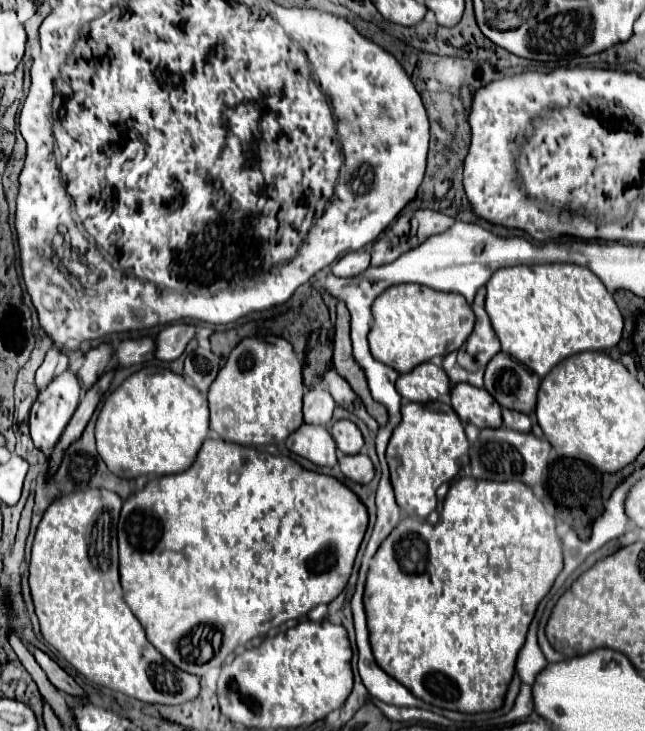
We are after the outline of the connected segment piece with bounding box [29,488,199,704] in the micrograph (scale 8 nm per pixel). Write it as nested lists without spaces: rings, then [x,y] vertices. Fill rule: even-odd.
[[[105,488],[59,496],[45,510],[31,548],[29,588],[41,634],[91,682],[125,696],[183,704],[199,694],[199,678],[175,668],[145,638],[123,600],[117,570],[117,520],[123,500]]]

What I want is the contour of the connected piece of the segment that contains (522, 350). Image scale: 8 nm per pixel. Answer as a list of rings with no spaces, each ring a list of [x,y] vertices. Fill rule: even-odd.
[[[519,264],[495,270],[487,282],[485,312],[501,342],[501,350],[523,362],[543,378],[557,362],[585,350],[605,350],[621,340],[623,316],[605,284],[585,266],[577,264]]]

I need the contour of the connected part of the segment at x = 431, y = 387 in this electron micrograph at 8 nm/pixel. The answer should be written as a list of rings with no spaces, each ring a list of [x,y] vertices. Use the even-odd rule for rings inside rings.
[[[423,362],[415,366],[411,372],[399,376],[397,380],[397,392],[415,402],[431,402],[437,400],[439,394],[447,394],[451,388],[447,374],[441,366],[435,366],[431,362]]]

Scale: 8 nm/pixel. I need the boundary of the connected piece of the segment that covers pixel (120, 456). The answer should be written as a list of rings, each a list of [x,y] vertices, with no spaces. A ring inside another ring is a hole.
[[[171,370],[157,374],[135,372],[113,390],[99,412],[97,452],[107,468],[121,478],[177,474],[187,470],[209,434],[207,400],[183,376]]]

